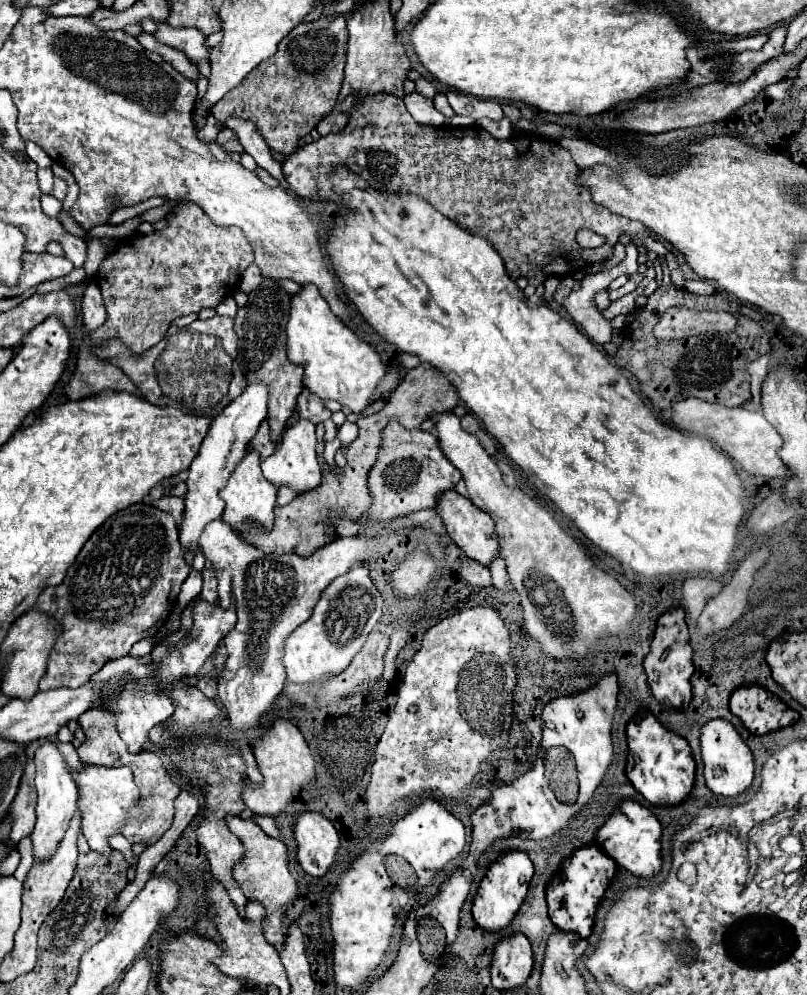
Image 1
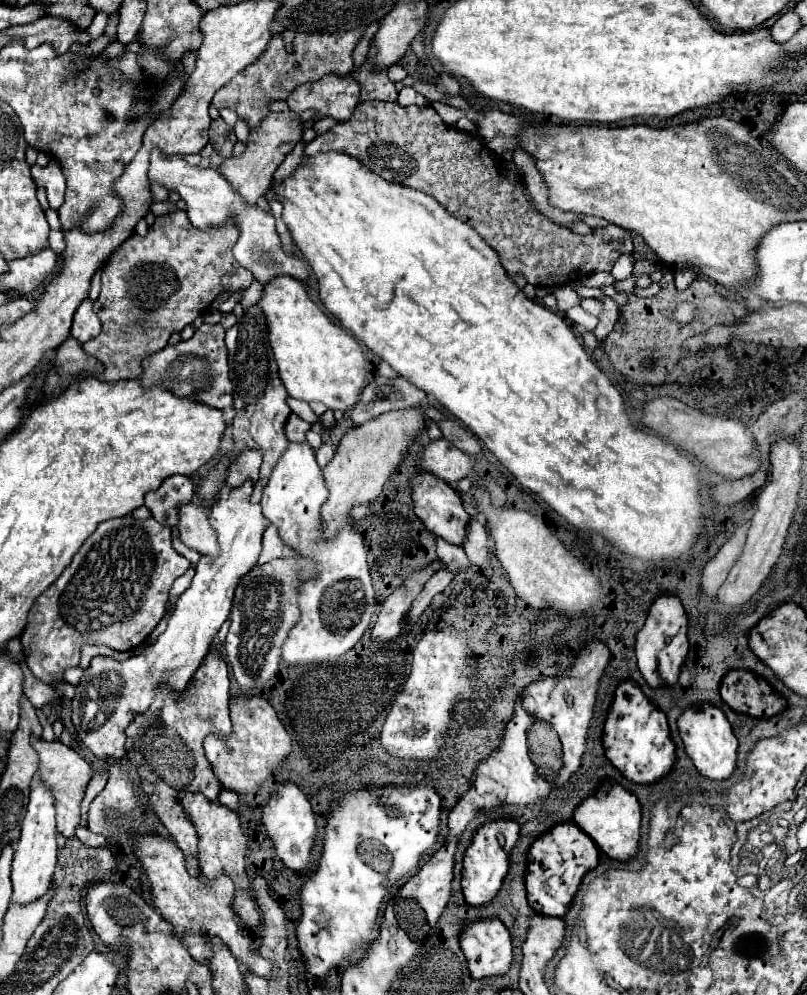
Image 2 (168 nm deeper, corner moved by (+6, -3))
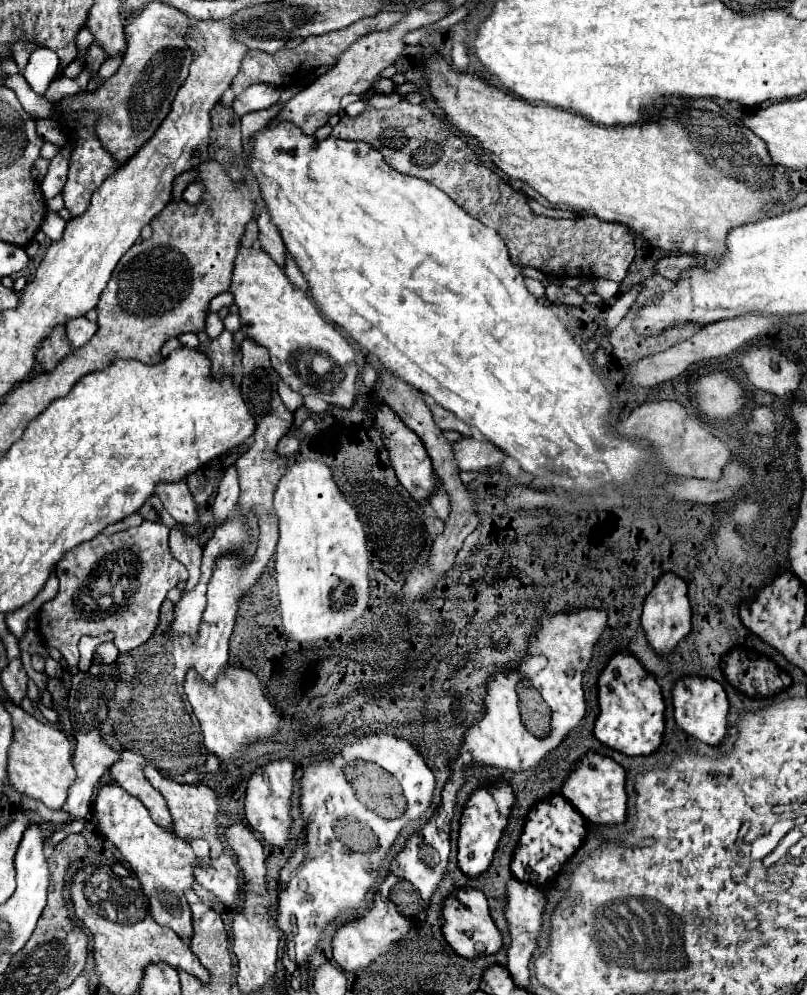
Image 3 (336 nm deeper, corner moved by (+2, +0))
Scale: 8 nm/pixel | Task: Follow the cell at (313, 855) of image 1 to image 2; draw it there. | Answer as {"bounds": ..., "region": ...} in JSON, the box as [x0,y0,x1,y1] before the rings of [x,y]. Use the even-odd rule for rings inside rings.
{"bounds":[261,782,317,870],"region":[[[285,782],[279,786],[277,794],[267,798],[265,806],[263,806],[263,816],[261,822],[267,830],[267,836],[271,838],[277,856],[281,858],[281,862],[291,868],[291,870],[305,870],[311,858],[311,846],[317,834],[317,824],[315,824],[315,816],[311,810],[311,804],[307,800],[307,796],[293,784],[293,782]]]}

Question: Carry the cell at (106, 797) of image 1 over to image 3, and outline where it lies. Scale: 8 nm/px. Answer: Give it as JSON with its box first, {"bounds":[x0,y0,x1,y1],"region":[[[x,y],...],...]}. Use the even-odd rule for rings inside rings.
{"bounds":[7,701,75,811],"region":[[[7,701],[7,711],[15,719],[15,743],[9,751],[9,781],[11,785],[33,799],[43,801],[49,809],[61,811],[67,801],[67,791],[75,783],[75,767],[73,767],[73,743],[69,737],[55,729],[51,723],[39,723],[21,707],[15,707]]]}

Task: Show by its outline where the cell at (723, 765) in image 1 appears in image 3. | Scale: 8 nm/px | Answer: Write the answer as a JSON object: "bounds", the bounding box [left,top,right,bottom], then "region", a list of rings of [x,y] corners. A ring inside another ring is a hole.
{"bounds":[673,677,729,747],"region":[[[685,677],[679,679],[673,689],[673,707],[675,707],[675,721],[677,725],[693,739],[699,739],[711,747],[723,745],[727,739],[727,715],[729,703],[725,689],[713,679],[701,677]]]}

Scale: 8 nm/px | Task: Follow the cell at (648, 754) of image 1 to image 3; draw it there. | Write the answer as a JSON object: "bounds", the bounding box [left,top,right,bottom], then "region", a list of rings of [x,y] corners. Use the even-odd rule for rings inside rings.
{"bounds":[595,653,665,757],"region":[[[617,653],[611,657],[599,675],[599,717],[595,721],[595,737],[629,757],[655,753],[663,743],[665,733],[665,703],[661,687],[631,653]]]}

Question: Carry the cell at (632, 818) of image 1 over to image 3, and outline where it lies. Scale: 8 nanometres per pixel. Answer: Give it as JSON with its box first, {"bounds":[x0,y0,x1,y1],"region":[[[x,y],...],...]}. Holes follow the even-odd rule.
{"bounds":[563,753,627,825],"region":[[[587,753],[571,777],[563,785],[563,797],[591,823],[597,825],[621,825],[627,821],[627,791],[625,769],[609,757]]]}

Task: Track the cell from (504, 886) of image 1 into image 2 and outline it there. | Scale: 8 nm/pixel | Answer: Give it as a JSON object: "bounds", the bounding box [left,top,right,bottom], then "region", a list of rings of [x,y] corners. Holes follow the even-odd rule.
{"bounds":[461,820,519,904],"region":[[[515,820],[485,822],[473,832],[473,838],[463,854],[463,872],[461,872],[461,888],[469,904],[485,904],[497,896],[509,868],[509,852],[517,842],[517,836],[519,824]]]}

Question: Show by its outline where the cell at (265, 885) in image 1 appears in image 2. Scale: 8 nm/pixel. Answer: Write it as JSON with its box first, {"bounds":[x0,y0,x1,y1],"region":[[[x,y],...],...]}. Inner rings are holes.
{"bounds":[179,792,261,928],"region":[[[181,792],[179,794],[179,804],[185,810],[185,816],[189,818],[189,822],[193,822],[197,834],[199,834],[199,852],[197,852],[197,860],[199,860],[199,868],[201,872],[205,872],[207,878],[215,878],[219,874],[227,874],[229,878],[233,878],[235,882],[235,894],[233,894],[233,910],[235,914],[243,920],[245,926],[249,928],[257,928],[261,922],[257,904],[253,900],[253,896],[249,896],[249,876],[245,876],[245,852],[247,852],[247,838],[241,834],[241,826],[239,826],[239,818],[233,810],[229,810],[227,806],[219,804],[219,802],[211,802],[209,798],[205,798],[199,792]]]}

